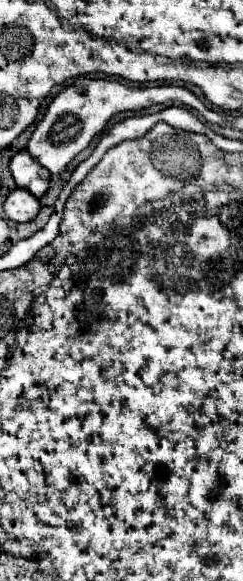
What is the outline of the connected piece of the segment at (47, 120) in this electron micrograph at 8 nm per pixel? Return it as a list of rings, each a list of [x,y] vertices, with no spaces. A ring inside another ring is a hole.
[[[77,78],[73,84],[65,86],[49,104],[43,120],[37,124],[31,140],[27,144],[27,152],[35,158],[43,168],[51,174],[59,174],[81,150],[89,146],[89,142],[105,128],[111,116],[127,110],[141,110],[153,104],[177,102],[197,110],[207,122],[225,126],[225,116],[217,110],[207,108],[191,90],[183,86],[149,86],[149,88],[129,88],[125,84],[113,80],[93,80],[93,78]]]

